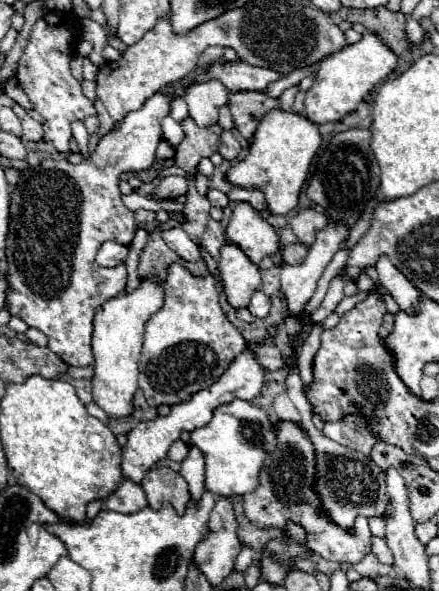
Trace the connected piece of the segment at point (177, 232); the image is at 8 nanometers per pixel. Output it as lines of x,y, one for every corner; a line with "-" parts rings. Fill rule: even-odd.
180,226
164,230
164,232
162,232
162,238
164,238
164,242
166,242
180,258
184,258
184,260
198,260
198,258
200,258
198,244
194,244

